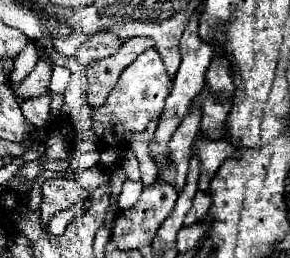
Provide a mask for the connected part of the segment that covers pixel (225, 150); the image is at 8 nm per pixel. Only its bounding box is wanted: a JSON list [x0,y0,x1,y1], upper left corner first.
[197,140,239,192]

